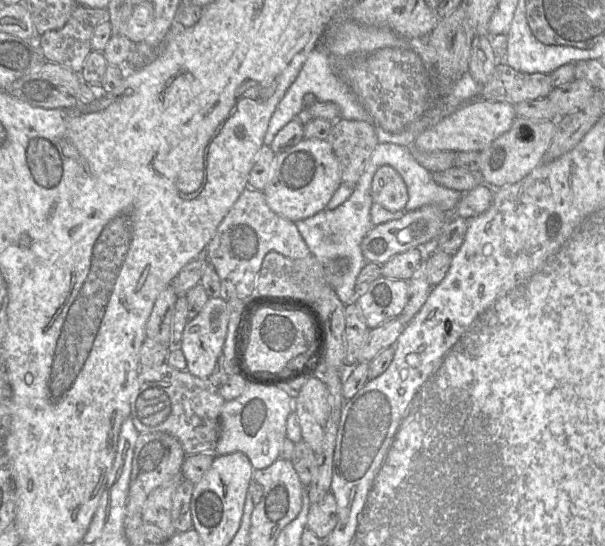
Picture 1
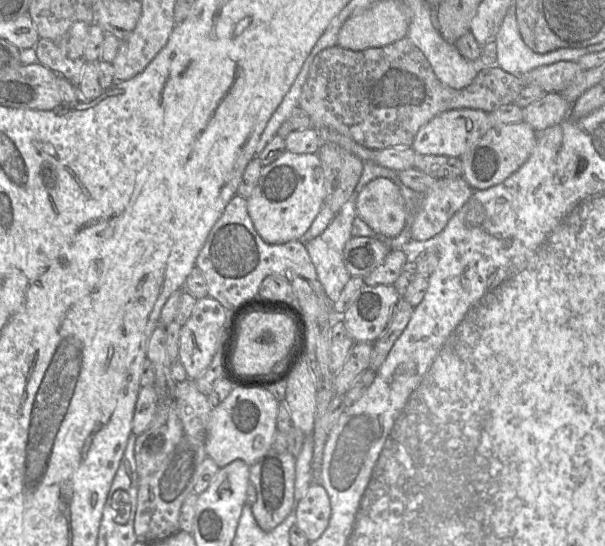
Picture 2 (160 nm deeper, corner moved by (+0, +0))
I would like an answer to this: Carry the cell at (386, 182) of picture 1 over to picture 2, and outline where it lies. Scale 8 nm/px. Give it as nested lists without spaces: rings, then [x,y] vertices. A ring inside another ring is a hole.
[[[392,179],[371,180],[356,196],[357,216],[376,233],[397,237],[407,223],[407,203]]]

